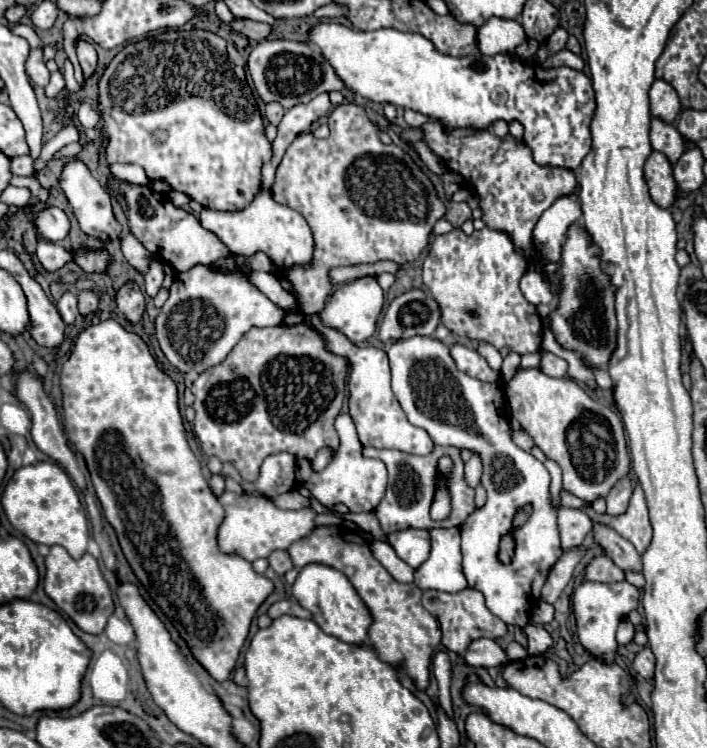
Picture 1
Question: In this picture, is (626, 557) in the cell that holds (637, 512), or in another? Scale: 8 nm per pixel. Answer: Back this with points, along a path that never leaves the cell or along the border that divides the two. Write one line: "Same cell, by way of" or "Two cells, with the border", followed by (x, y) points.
Two cells, with the border (606, 524), (615, 529), (615, 532), (618, 532), (626, 541), (630, 541), (641, 556)

